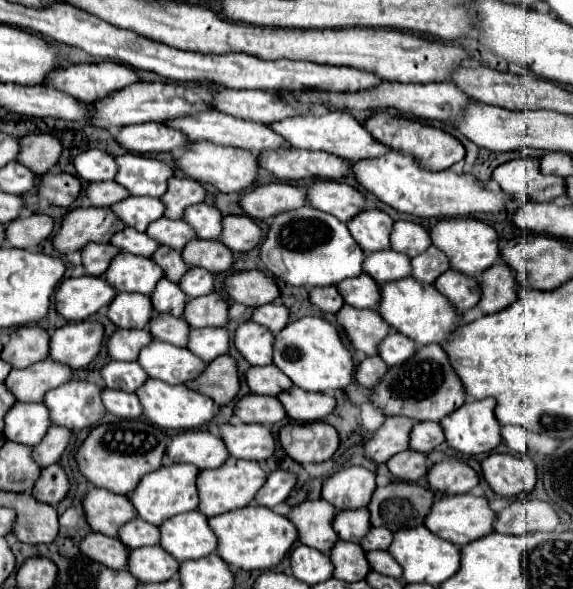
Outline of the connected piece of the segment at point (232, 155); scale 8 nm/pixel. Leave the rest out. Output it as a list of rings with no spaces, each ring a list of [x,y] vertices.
[[[192,142],[186,152],[176,158],[176,166],[182,168],[190,178],[216,186],[220,192],[244,192],[258,180],[258,156],[250,150],[218,146],[212,142]]]

